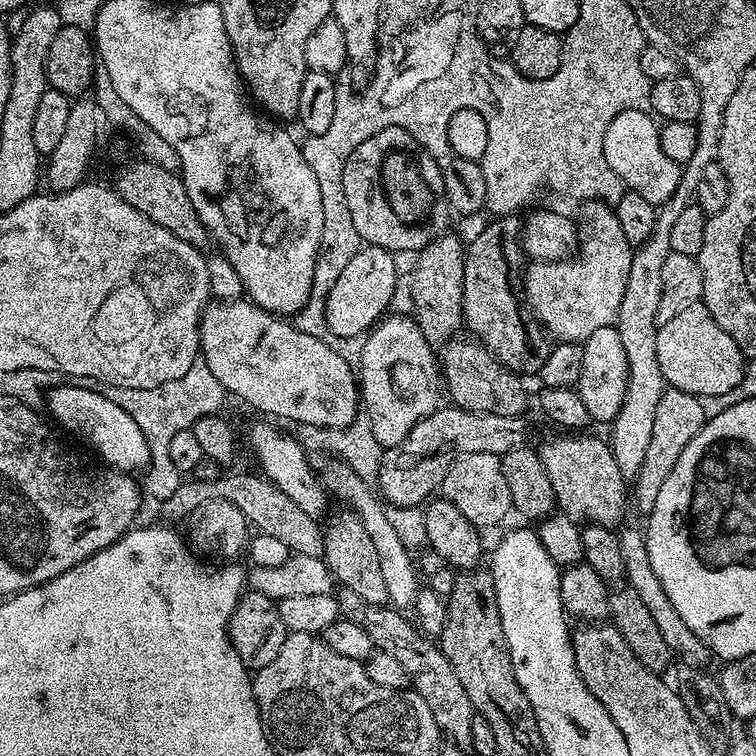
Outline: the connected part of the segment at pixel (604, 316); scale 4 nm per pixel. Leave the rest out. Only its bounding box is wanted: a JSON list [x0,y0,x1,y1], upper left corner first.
[523,202,634,342]

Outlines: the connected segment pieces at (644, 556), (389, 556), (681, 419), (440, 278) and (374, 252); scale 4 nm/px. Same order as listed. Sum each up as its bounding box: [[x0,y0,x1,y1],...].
[[618,528,710,666],[322,463,422,610],[630,387,706,514],[412,234,465,346],[324,246,397,337]]

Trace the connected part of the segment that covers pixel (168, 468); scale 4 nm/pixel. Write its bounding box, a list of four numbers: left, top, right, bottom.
[106,362,226,502]

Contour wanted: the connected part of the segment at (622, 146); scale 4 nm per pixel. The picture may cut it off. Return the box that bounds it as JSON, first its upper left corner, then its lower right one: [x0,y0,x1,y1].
[604,108,681,206]

